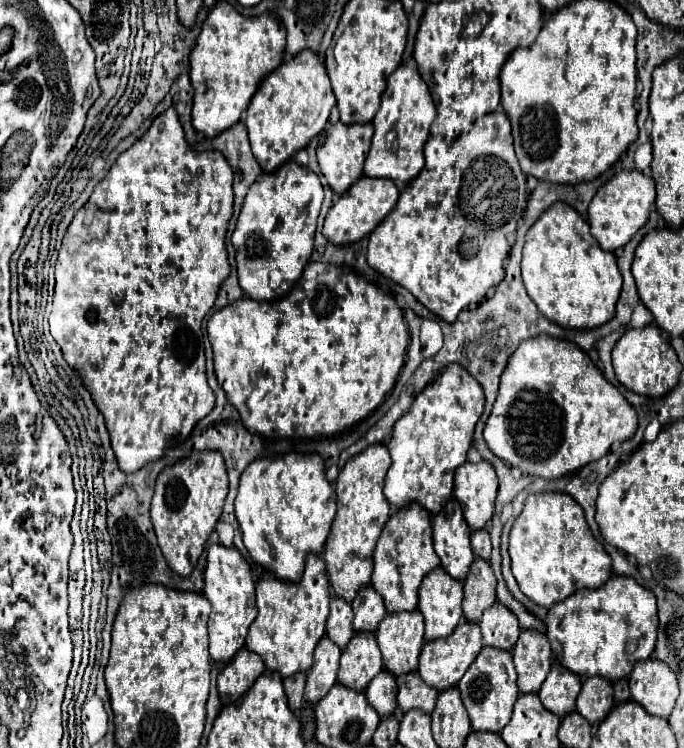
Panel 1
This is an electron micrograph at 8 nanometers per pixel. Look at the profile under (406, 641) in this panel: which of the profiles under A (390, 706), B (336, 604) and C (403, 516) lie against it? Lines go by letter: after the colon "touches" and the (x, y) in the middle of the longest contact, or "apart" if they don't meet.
A: touches (391, 673)
B: apart
C: touches (402, 611)

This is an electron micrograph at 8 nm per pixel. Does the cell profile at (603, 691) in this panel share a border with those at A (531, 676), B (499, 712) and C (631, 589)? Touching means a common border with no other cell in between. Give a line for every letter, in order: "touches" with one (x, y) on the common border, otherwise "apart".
A: apart
B: apart
C: touches (601, 677)

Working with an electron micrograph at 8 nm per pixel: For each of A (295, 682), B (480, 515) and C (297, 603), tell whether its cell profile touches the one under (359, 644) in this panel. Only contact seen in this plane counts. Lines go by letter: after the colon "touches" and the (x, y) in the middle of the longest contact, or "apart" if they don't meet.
A: apart
B: apart
C: apart

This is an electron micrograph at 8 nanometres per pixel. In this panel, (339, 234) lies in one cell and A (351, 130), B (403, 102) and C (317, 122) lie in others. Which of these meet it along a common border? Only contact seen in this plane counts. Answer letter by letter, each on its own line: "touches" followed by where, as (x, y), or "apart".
A: touches (350, 186)
B: touches (380, 177)
C: apart

